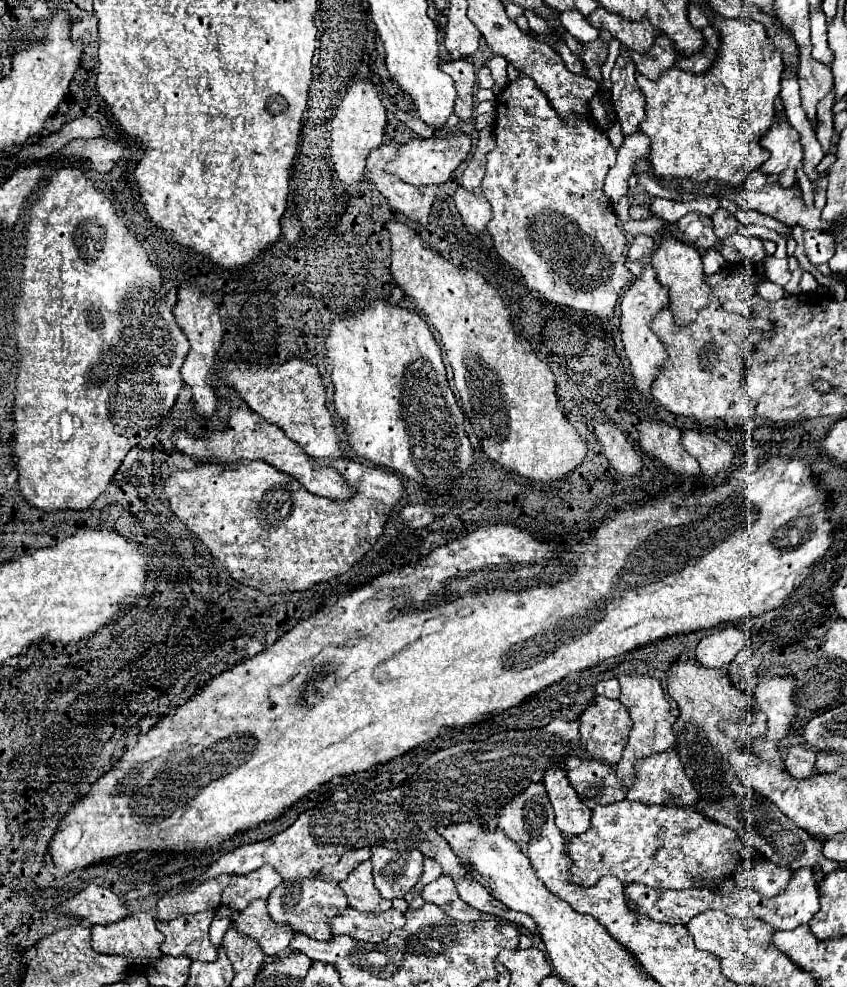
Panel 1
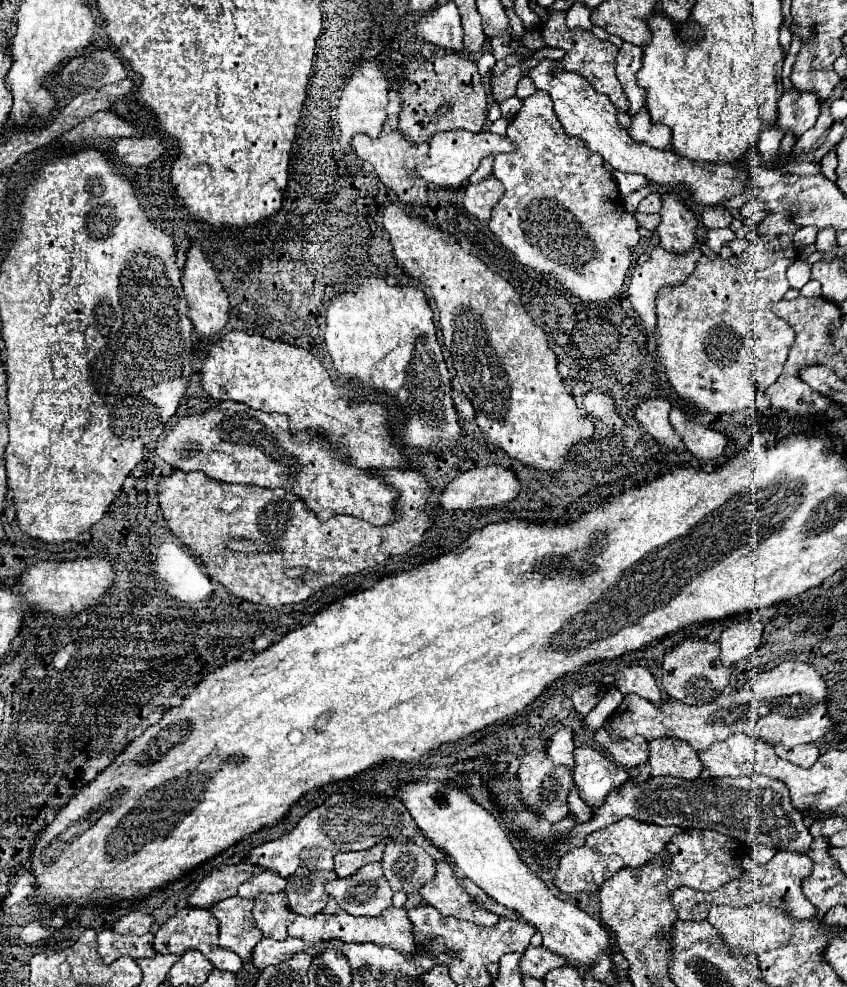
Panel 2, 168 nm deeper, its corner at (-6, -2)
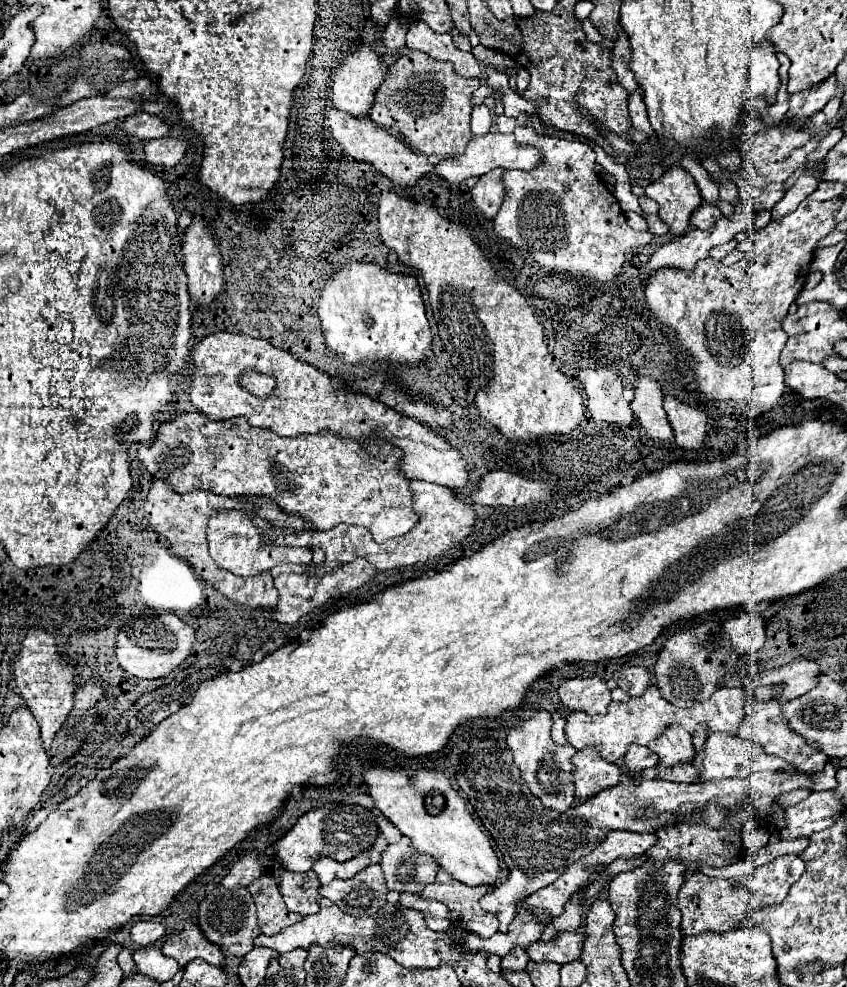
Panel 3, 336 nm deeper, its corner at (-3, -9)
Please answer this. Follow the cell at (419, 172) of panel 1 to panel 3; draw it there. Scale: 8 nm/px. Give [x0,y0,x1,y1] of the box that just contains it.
[434,133,540,183]

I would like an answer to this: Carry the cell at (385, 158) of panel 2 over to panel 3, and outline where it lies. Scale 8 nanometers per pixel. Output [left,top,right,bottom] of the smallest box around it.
[342,111,434,187]

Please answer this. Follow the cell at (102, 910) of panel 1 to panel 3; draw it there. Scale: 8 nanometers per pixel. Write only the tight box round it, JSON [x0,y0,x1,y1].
[130,921,164,947]

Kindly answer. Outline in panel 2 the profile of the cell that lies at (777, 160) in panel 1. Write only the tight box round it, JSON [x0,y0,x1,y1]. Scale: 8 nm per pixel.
[777,88,819,134]

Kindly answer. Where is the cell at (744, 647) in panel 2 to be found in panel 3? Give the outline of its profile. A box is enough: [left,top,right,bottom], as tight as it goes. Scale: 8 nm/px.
[724,611,764,655]

